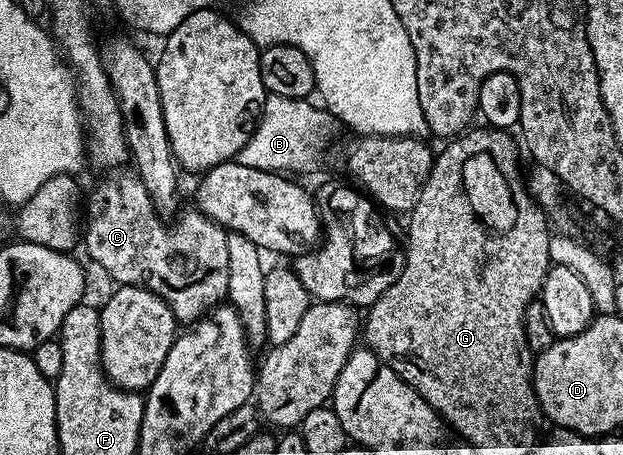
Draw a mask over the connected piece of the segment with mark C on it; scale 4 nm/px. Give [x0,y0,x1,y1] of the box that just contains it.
[84,167,228,323]

